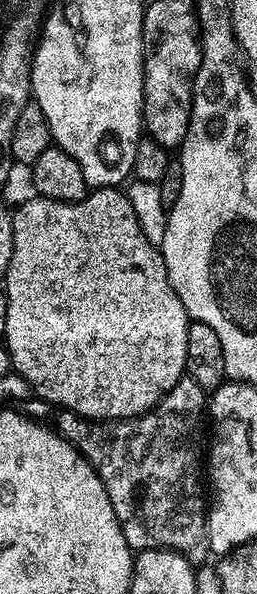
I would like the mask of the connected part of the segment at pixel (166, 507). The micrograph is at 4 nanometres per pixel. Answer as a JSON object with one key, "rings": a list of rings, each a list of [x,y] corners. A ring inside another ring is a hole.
{"rings":[[[183,376],[153,409],[135,418],[90,420],[63,409],[58,409],[56,414],[57,433],[76,446],[103,480],[111,508],[115,508],[115,516],[130,550],[178,550],[194,564],[204,563],[208,559],[205,557],[210,557],[205,523],[207,486],[203,481],[203,446],[201,450],[201,417],[204,419],[207,414],[207,392],[204,388],[195,384],[193,378]]]}

